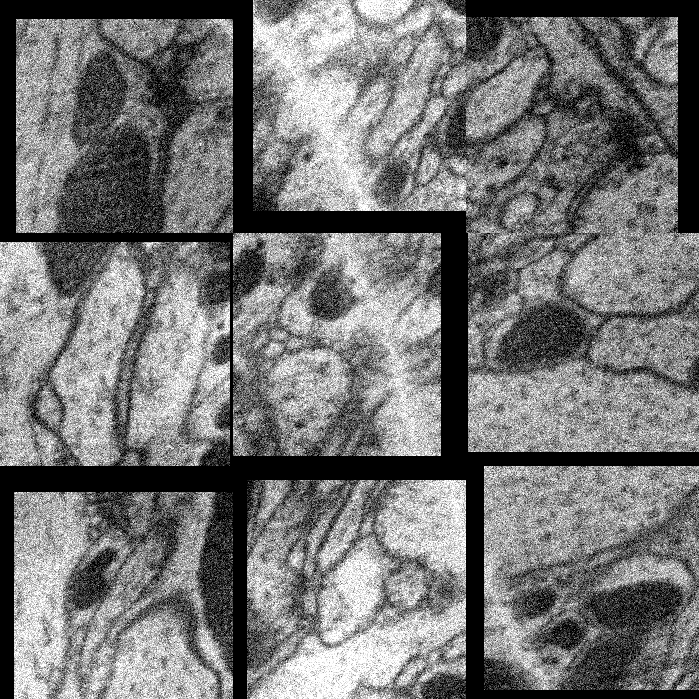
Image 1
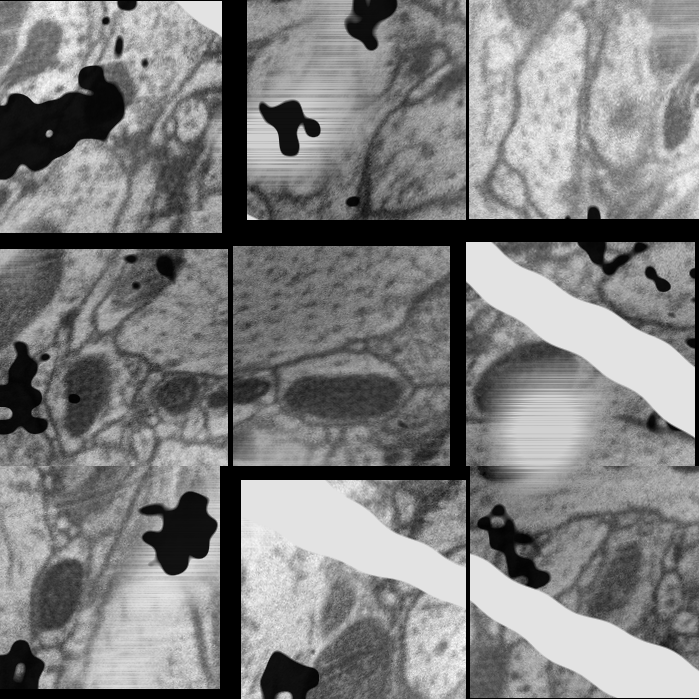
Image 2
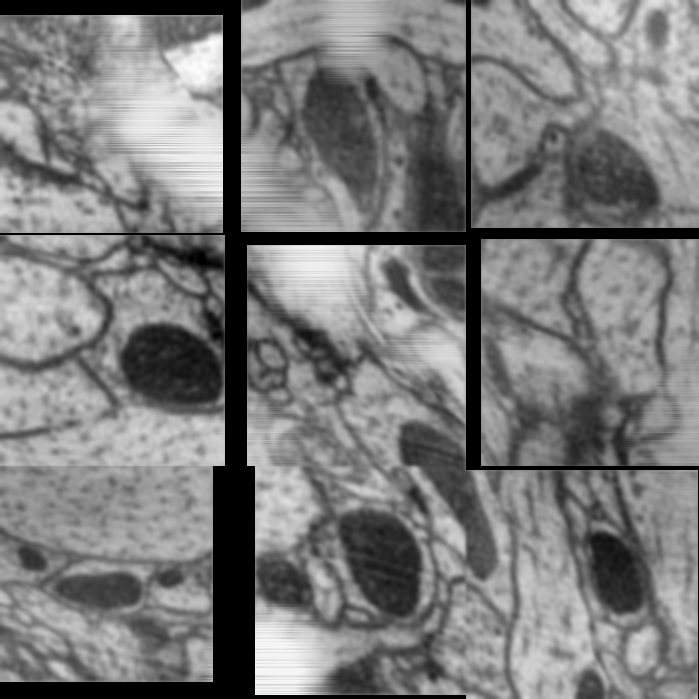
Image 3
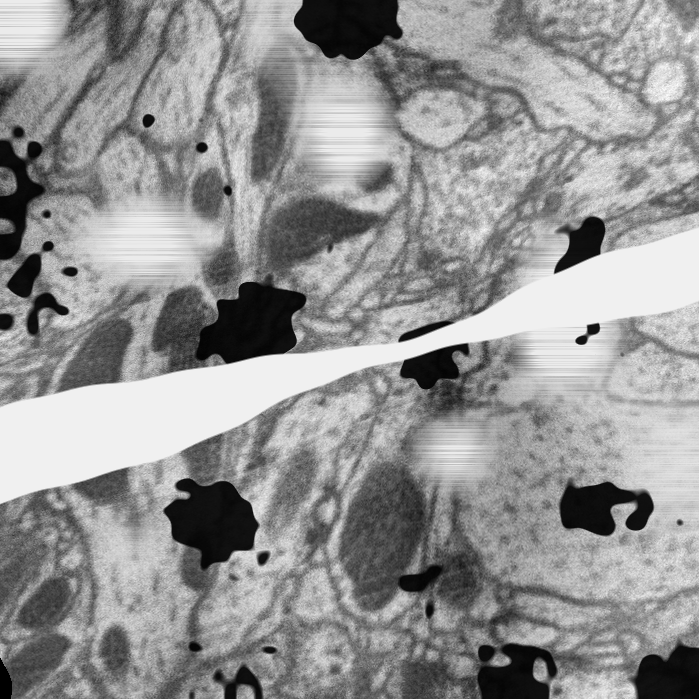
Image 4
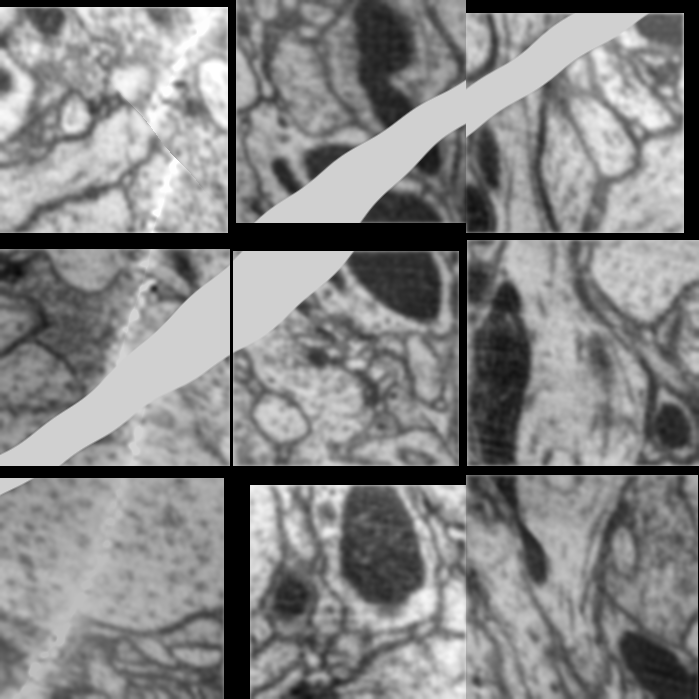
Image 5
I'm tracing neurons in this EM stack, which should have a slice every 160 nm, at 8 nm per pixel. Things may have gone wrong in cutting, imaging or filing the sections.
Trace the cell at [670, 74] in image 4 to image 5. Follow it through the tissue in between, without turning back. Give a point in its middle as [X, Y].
[75, 117]

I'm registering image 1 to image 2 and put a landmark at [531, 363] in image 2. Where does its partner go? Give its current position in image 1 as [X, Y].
[540, 322]

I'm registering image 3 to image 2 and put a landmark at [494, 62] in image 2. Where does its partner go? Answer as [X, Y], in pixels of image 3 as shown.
[677, 294]

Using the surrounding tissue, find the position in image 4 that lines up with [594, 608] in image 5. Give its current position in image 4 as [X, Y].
[93, 620]

